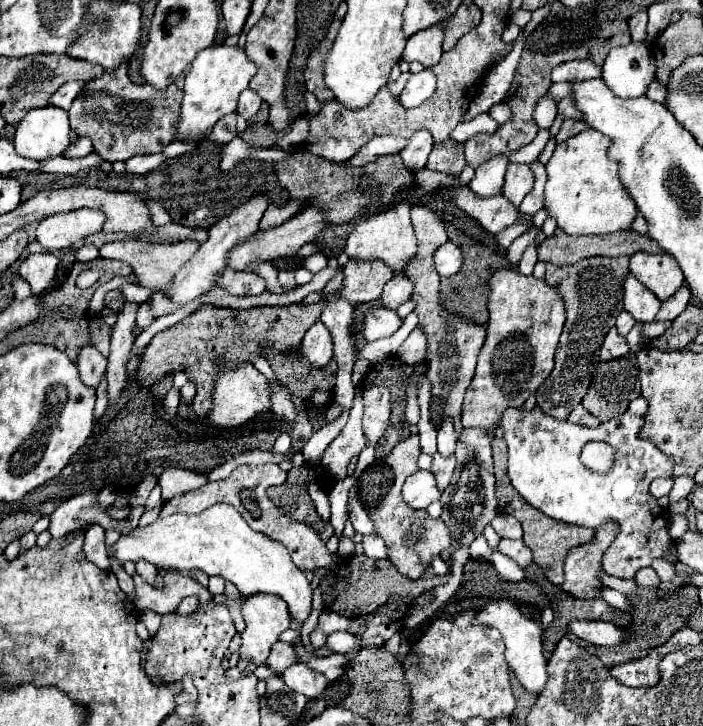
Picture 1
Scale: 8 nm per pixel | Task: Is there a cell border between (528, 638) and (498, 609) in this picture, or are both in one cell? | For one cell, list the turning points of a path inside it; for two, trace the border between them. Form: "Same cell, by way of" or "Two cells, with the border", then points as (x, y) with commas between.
Same cell, by way of (508, 629)

